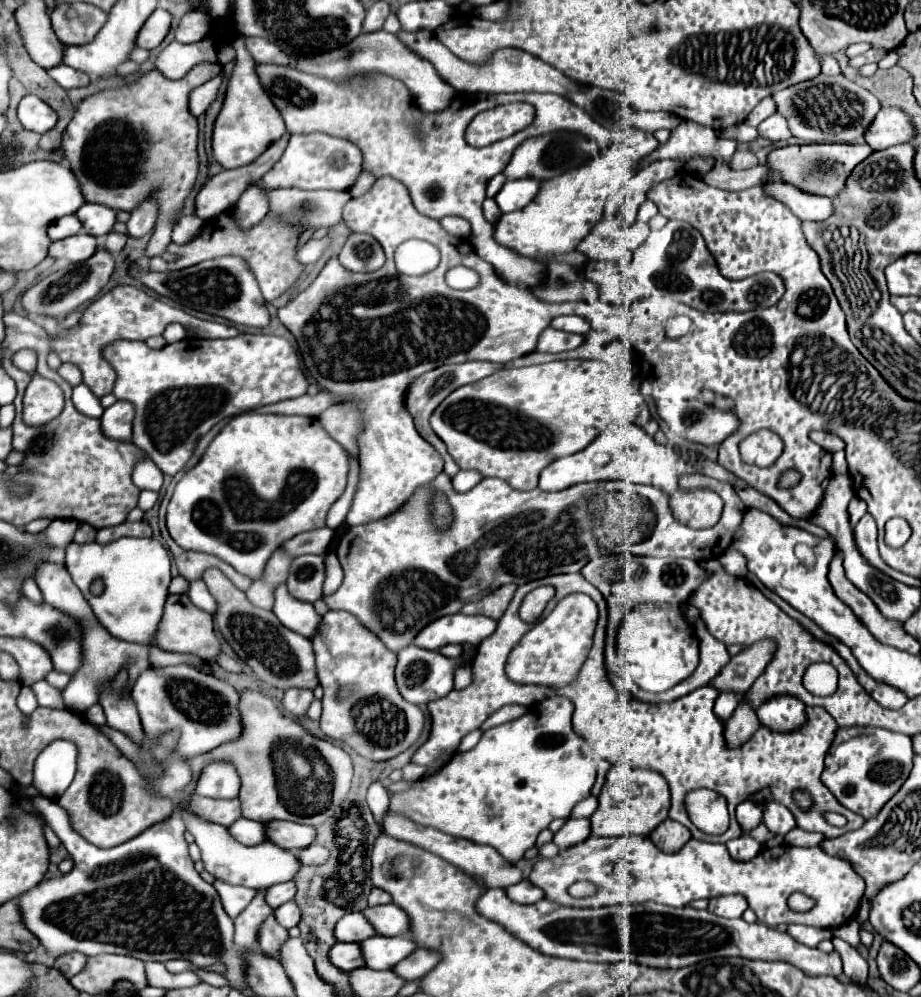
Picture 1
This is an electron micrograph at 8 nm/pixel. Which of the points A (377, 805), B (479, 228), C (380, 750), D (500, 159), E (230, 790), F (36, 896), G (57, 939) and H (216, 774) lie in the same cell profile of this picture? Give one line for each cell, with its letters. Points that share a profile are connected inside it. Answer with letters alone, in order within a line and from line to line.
A
B D
C
E H
F G

